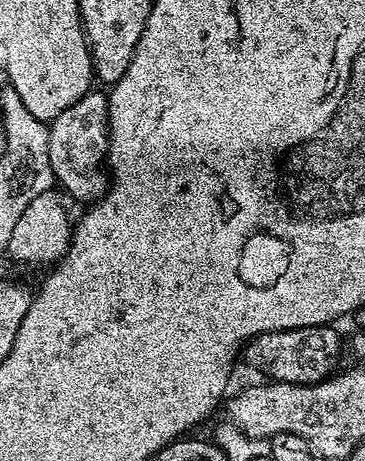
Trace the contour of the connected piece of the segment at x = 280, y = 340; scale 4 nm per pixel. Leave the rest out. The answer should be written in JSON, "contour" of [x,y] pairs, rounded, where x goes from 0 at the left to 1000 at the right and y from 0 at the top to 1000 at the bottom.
{"contour":[[[899,703],[726,720],[674,744],[660,768],[663,783],[671,781],[682,792],[701,794],[715,809],[734,811],[729,818],[740,826],[858,837],[910,818],[932,800],[929,774],[940,768],[940,751],[945,759],[945,733],[918,711]]]}

